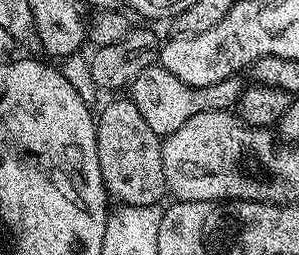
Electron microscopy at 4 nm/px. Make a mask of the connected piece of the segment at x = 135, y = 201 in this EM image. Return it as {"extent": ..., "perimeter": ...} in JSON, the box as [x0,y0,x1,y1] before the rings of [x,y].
{"extent":[96,97,167,207],"perimeter":[[[120,97],[111,98],[114,100],[96,115],[98,160],[107,196],[111,200],[118,199],[114,201],[128,207],[152,207],[161,204],[162,195],[167,194],[162,168],[162,139],[156,133],[152,133],[152,129],[148,129],[148,121],[144,121],[140,109],[136,109],[136,105],[129,97],[116,98]]]}

